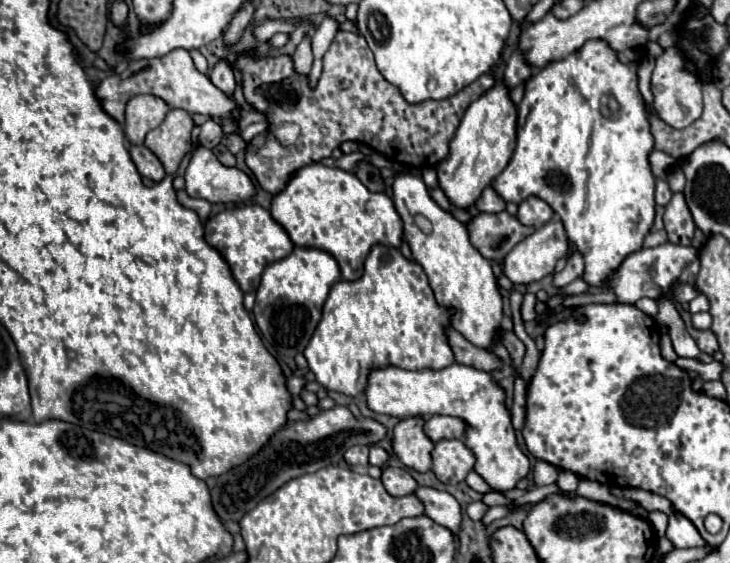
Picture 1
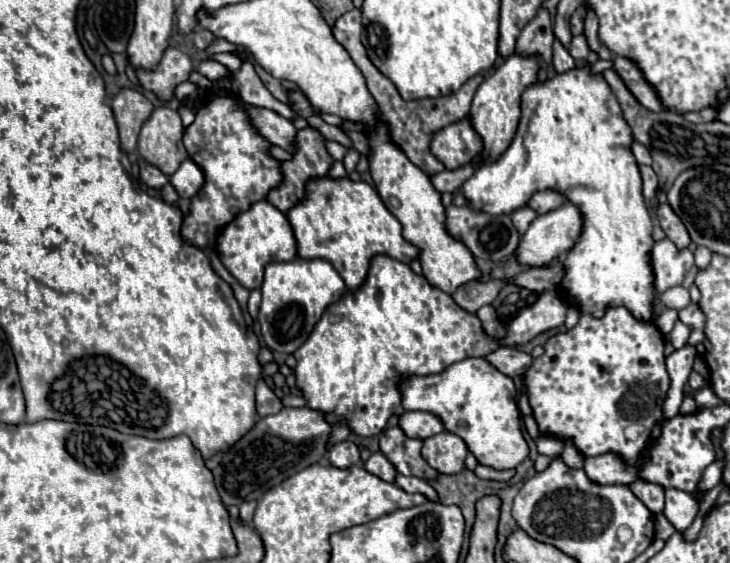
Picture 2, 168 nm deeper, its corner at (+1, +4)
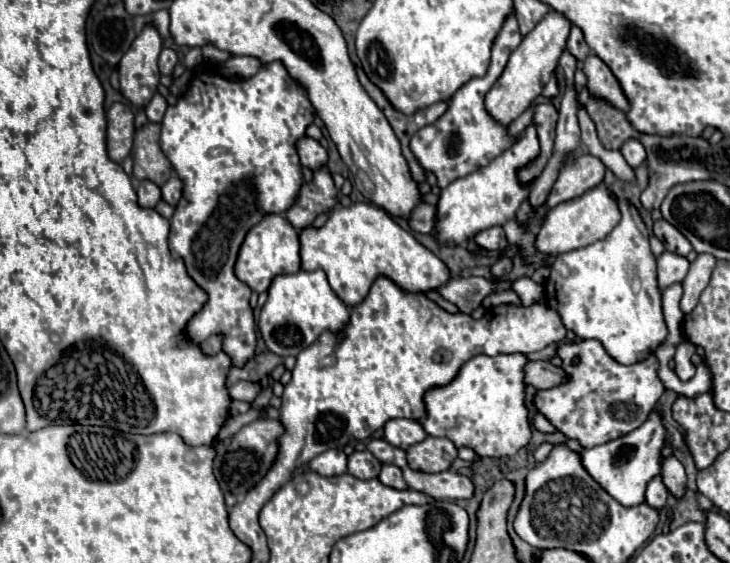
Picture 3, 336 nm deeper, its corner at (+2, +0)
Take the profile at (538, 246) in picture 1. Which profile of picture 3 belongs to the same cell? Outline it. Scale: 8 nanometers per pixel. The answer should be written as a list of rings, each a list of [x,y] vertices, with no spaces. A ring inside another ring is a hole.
[[[597,185],[583,193],[573,201],[565,201],[565,205],[557,205],[557,209],[547,209],[541,229],[535,237],[535,249],[543,255],[561,255],[581,247],[587,247],[599,239],[603,239],[619,221],[619,209],[615,197],[605,185]]]

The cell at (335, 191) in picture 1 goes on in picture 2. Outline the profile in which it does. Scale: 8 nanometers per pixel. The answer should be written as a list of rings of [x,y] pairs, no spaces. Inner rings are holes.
[[[330,177],[308,181],[306,199],[288,211],[288,221],[298,241],[298,257],[332,263],[348,291],[356,291],[364,283],[374,255],[388,255],[402,263],[410,263],[420,255],[420,249],[402,237],[400,221],[384,207],[374,187],[364,181],[334,181]]]

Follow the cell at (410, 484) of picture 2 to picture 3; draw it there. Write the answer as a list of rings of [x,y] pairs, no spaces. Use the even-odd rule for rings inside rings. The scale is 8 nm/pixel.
[[[383,465],[381,469],[381,475],[379,475],[379,481],[387,487],[393,487],[393,489],[399,489],[399,491],[405,491],[409,489],[407,483],[403,481],[403,475],[401,475],[401,469],[397,469],[395,465]]]

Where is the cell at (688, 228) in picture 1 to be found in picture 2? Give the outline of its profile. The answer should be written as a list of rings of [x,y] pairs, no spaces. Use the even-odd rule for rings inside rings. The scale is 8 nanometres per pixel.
[[[662,203],[658,207],[658,221],[662,231],[666,233],[666,237],[678,247],[678,249],[686,249],[690,245],[690,235],[686,231],[686,227],[682,225],[682,221],[678,219],[678,215],[670,209],[668,203]]]

